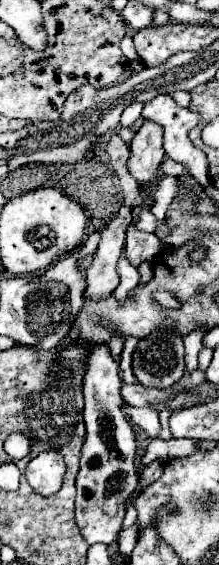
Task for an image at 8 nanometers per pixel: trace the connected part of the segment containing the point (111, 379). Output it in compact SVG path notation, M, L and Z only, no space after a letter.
M92 344L84 374L86 376L82 380L82 394L86 402L84 422L88 434L82 450L80 472L76 478L76 524L88 544L102 542L110 546L118 540L118 532L126 514L126 500L138 484L138 474L134 466L136 436L122 410L122 380L118 376L118 360L112 358L108 346Z

